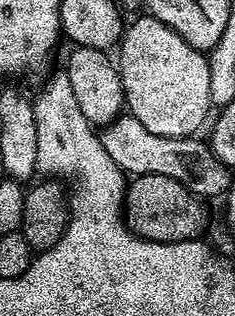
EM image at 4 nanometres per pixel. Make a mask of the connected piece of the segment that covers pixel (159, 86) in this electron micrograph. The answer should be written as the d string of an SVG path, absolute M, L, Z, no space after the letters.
M150 17L139 19L135 27L128 26L125 31L125 41L117 47L117 66L119 76L125 85L125 103L133 109L137 121L145 125L145 129L158 131L161 137L188 138L203 122L206 124L207 107L212 106L211 94L209 93L209 62L208 56L202 51L193 49L189 41L185 41L179 35L173 33L161 21Z

